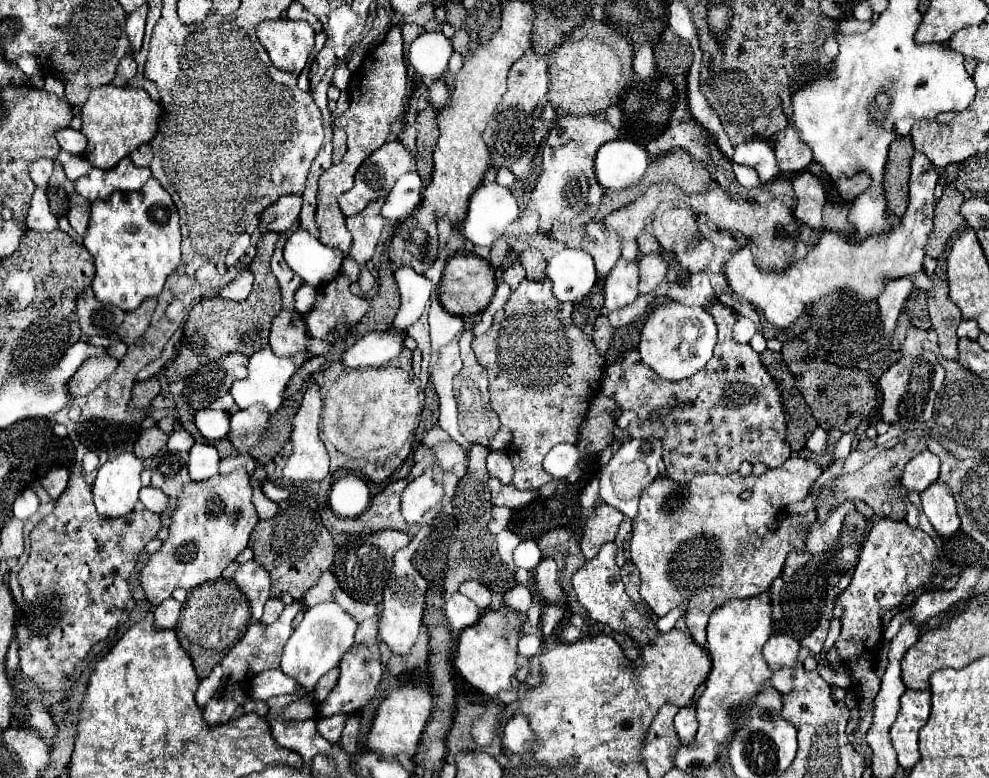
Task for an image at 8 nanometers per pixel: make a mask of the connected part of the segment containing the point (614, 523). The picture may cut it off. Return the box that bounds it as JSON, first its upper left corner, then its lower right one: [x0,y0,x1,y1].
[581,504,625,558]

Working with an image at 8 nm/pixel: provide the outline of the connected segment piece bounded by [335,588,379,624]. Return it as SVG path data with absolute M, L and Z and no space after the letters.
M335 590L335 602L345 610L345 612L349 612L353 618L355 618L355 622L357 624L361 624L363 620L367 620L367 618L373 618L373 616L377 616L379 614L379 606L371 606L371 604L361 604L361 602L357 602L357 600L353 600L353 598L349 598L343 590Z

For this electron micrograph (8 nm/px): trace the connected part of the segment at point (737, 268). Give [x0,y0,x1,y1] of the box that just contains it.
[725,152,939,328]

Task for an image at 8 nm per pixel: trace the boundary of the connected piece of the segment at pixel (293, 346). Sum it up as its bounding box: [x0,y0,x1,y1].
[269,310,307,356]

